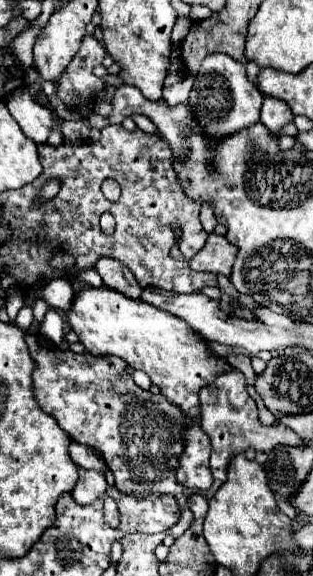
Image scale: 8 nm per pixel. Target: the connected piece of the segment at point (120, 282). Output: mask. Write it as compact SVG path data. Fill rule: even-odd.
M101 256L93 268L103 278L103 284L113 286L113 290L121 290L125 296L135 300L141 296L141 286L137 284L131 270L123 262L111 256Z

